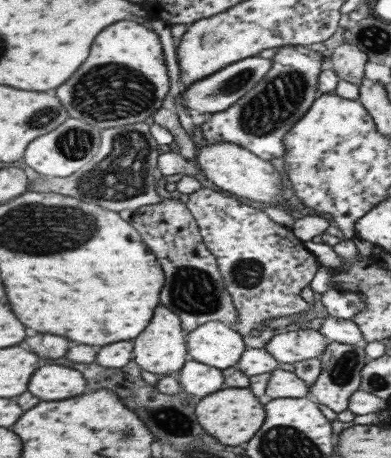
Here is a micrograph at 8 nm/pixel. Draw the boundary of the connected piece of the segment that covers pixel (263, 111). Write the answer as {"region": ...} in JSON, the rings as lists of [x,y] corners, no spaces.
{"region":[[[285,45],[271,58],[271,68],[242,98],[227,110],[206,116],[201,124],[202,137],[211,143],[233,143],[269,161],[283,157],[283,137],[299,121],[317,96],[317,82],[323,58],[304,46]]]}

